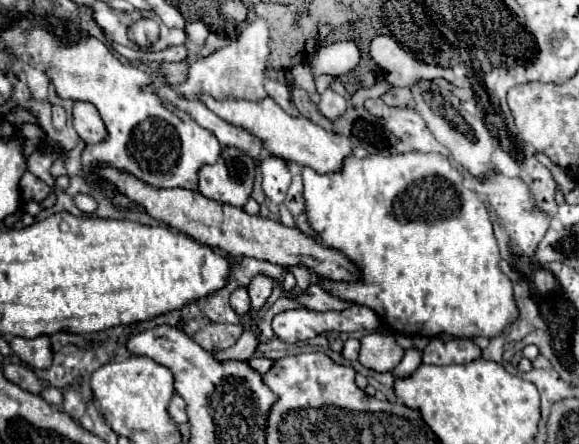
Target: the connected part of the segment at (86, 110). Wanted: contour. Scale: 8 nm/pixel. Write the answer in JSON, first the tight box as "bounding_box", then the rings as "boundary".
{"bounding_box":[72,101,106,143],"boundary":[[[74,101],[72,115],[74,115],[74,129],[84,139],[84,143],[98,143],[106,137],[106,127],[92,103]]]}

